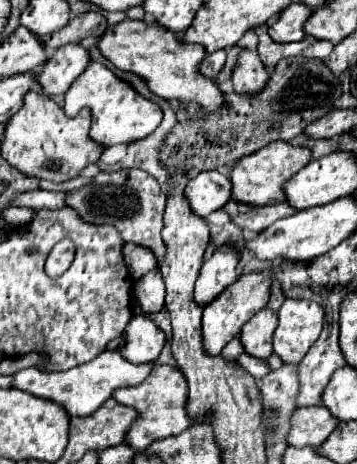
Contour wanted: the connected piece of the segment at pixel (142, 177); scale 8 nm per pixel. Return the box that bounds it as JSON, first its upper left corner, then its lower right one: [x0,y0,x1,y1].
[66,168,166,266]

